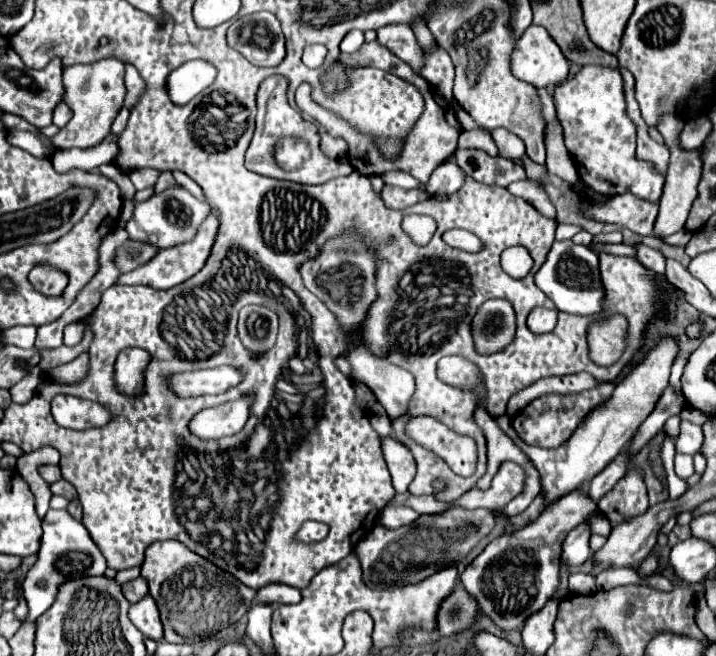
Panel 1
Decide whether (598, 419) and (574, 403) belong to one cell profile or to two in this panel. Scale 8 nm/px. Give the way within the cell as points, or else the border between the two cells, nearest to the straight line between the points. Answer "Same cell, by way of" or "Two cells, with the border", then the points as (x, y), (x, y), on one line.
Two cells, with the border (572, 435), (583, 423), (585, 416), (588, 416), (589, 412), (604, 404), (612, 395)

